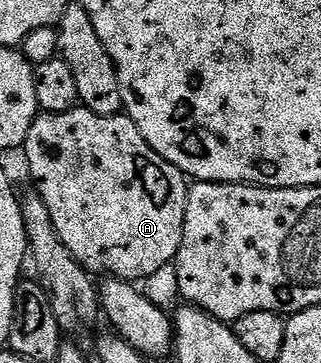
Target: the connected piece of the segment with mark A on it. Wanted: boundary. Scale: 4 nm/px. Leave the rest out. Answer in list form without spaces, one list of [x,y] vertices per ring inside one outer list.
[[[85,108],[65,110],[59,114],[39,113],[26,137],[24,153],[26,153],[26,162],[30,165],[30,174],[34,177],[35,184],[38,185],[35,186],[36,192],[42,197],[48,208],[48,216],[52,216],[52,224],[60,236],[60,240],[64,240],[64,248],[68,248],[68,252],[72,252],[72,256],[87,270],[98,276],[113,276],[124,278],[127,282],[137,283],[139,280],[151,278],[153,274],[160,272],[160,268],[173,263],[174,257],[178,255],[180,240],[184,236],[184,212],[186,211],[188,179],[182,171],[177,170],[171,162],[163,160],[146,143],[140,128],[136,128],[134,121],[127,118],[125,113],[114,116],[100,116]]]

